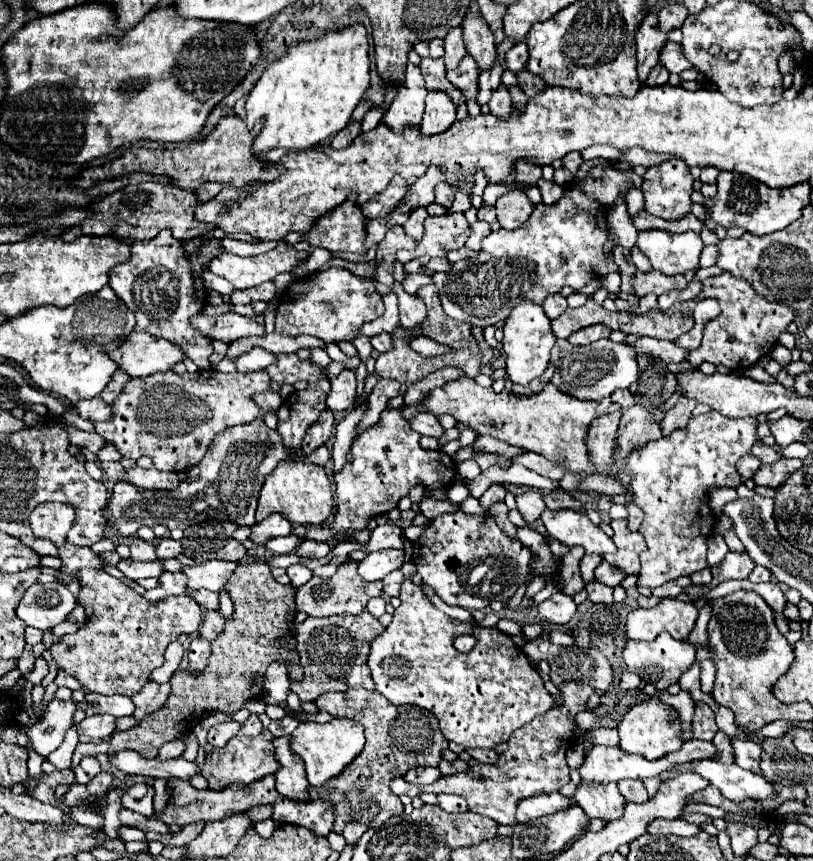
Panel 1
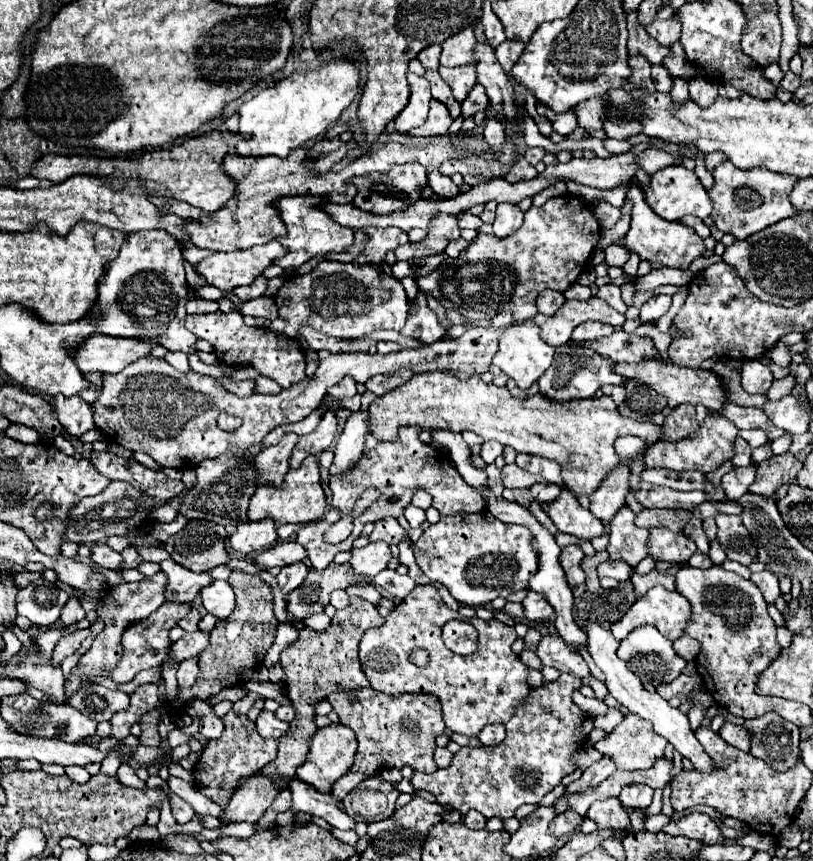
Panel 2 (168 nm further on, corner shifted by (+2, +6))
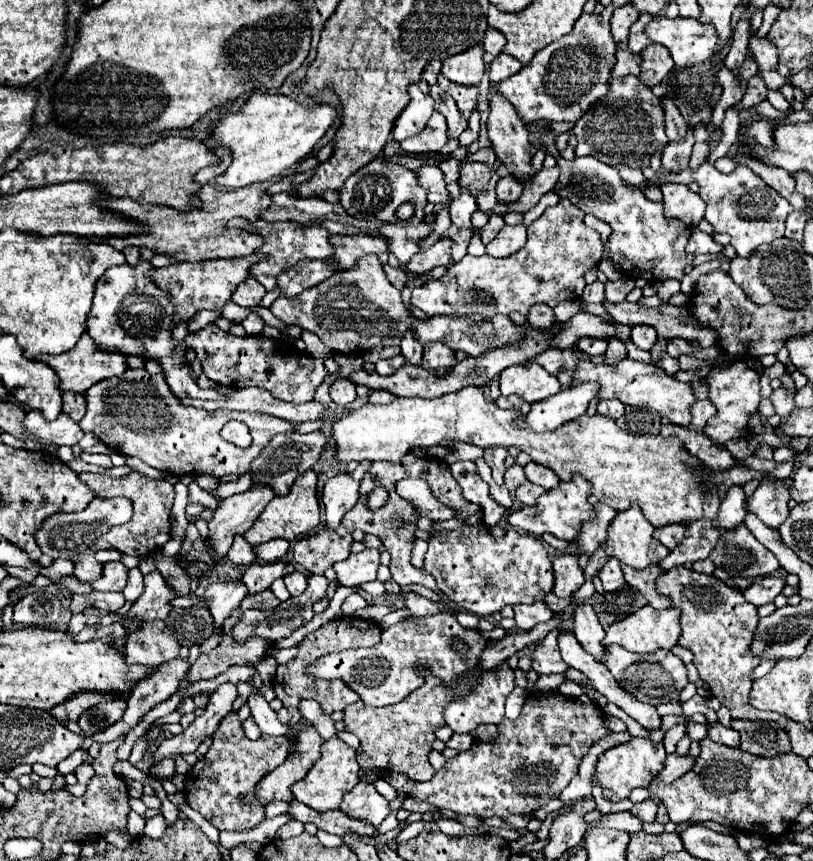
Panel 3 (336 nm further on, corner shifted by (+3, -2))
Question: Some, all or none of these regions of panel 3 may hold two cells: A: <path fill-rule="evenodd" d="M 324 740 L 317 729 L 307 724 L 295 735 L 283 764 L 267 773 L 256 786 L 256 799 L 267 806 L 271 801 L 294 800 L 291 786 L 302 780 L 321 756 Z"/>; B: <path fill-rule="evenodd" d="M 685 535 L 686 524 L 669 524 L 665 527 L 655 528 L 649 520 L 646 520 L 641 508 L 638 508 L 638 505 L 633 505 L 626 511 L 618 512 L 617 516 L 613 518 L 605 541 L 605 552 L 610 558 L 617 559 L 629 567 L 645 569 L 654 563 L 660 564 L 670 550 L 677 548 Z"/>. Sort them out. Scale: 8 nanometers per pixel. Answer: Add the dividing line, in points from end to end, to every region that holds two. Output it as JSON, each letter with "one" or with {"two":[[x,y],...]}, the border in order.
{"A":"one","B":{"two":[[656,528],[653,531],[653,536],[669,550]]}}

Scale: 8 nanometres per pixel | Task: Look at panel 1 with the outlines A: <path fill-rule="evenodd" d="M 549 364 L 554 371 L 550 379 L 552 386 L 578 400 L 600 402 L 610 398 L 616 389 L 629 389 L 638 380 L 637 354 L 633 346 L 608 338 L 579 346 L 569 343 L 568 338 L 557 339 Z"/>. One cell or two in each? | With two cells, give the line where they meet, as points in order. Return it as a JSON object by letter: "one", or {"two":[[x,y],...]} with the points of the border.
{"A":"one"}

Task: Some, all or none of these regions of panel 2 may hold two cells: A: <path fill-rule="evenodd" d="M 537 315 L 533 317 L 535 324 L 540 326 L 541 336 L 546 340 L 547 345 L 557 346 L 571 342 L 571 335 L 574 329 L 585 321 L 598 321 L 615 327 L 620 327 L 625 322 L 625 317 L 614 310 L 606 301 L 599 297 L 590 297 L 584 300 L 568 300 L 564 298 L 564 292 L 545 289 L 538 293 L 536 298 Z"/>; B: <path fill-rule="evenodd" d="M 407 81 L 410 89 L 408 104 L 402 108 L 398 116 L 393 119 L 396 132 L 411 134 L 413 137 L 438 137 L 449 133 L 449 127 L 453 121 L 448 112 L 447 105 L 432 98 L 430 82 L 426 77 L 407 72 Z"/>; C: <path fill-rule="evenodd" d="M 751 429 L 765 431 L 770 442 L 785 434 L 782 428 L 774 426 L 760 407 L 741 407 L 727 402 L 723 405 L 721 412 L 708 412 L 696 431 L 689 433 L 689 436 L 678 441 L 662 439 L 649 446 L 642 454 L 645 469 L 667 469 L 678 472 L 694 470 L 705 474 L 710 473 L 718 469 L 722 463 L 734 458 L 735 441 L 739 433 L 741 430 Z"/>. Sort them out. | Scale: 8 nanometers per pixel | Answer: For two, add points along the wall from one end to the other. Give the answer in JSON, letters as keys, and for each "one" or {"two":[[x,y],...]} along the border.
{"A":{"two":[[566,299],[551,315],[537,313]]},"B":{"two":[[432,98],[428,103],[425,120],[410,132]]},"C":{"two":[[721,412],[730,420],[740,430]]}}

